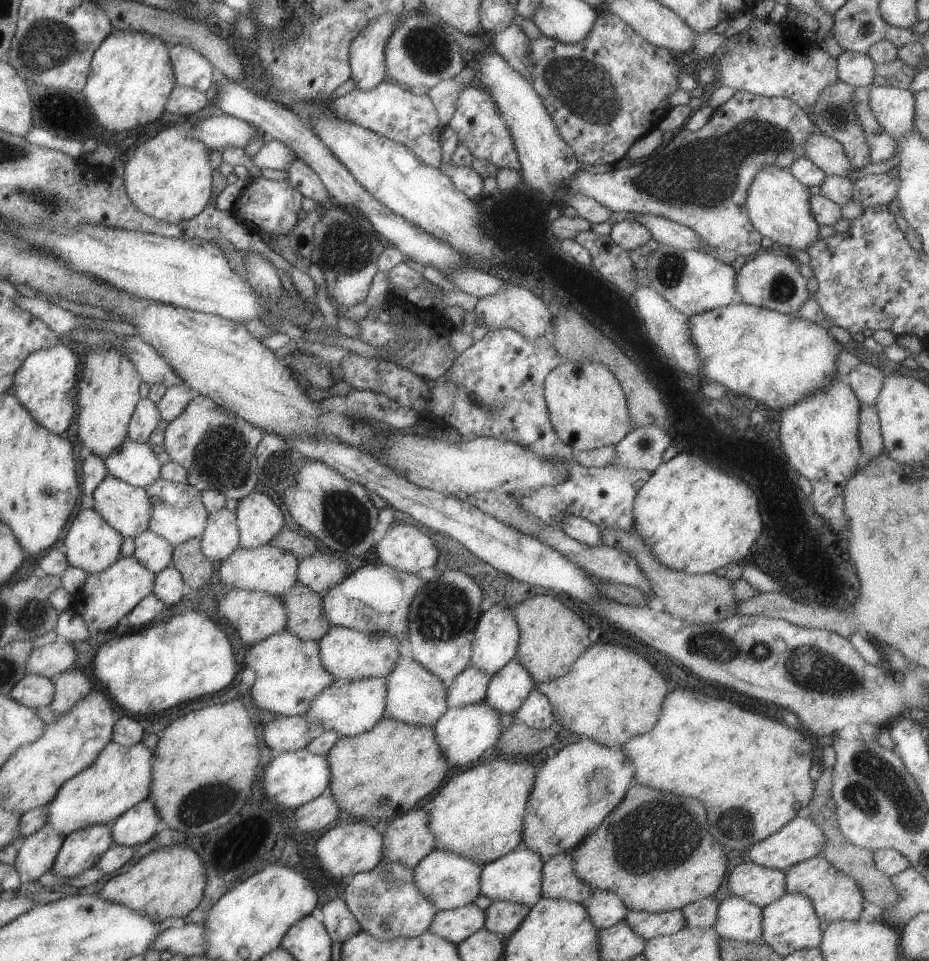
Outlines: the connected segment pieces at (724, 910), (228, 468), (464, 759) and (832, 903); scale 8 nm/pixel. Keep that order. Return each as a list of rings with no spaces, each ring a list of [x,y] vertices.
[[[730,896],[719,904],[714,930],[722,939],[756,943],[762,936],[762,909],[755,904]]]
[[[195,394],[184,412],[169,422],[164,434],[166,452],[187,470],[187,482],[196,490],[220,491],[227,499],[237,501],[254,492],[260,476],[256,451],[264,436],[261,428],[218,406],[211,398]]]
[[[484,701],[465,707],[448,708],[436,721],[433,731],[438,746],[452,767],[468,766],[468,764],[476,762],[488,748],[496,746],[504,729],[500,723],[500,716],[501,714],[496,709],[486,708]]]
[[[817,854],[795,864],[786,870],[785,875],[787,892],[808,897],[812,901],[816,916],[823,926],[834,921],[858,921],[861,918],[862,902],[865,902],[865,897],[859,884],[845,872],[830,864],[822,854]]]

